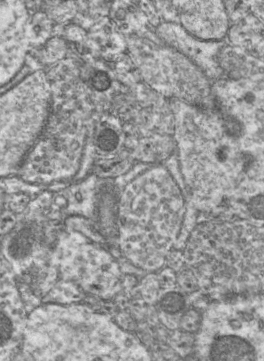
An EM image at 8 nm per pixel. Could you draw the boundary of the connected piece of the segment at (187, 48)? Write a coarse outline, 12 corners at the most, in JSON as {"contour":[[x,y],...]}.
{"contour":[[175,22],[155,31],[211,82],[225,75],[218,55],[226,40],[200,40]]}

